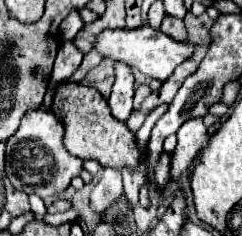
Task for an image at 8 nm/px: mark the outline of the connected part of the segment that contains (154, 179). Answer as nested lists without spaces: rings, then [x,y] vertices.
[[[58,84],[56,94],[54,94],[54,102],[52,102],[52,112],[60,118],[60,122],[66,128],[64,134],[64,146],[72,156],[78,156],[82,160],[98,160],[102,166],[106,168],[130,168],[136,170],[138,162],[146,162],[146,180],[148,184],[154,184],[156,190],[164,190],[168,186],[168,182],[172,180],[170,174],[170,154],[162,152],[160,160],[150,176],[150,168],[148,168],[148,148],[140,148],[136,144],[136,136],[128,130],[128,126],[116,118],[112,118],[110,110],[108,110],[108,102],[102,98],[102,94],[96,88],[90,86],[82,86],[82,84]]]

